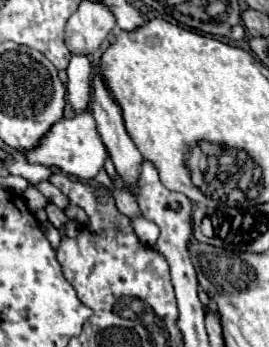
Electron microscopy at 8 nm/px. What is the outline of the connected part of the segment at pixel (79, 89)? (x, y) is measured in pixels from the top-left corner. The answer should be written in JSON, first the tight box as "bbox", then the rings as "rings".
{"bbox":[68,55,94,111],"rings":[[[72,55],[68,65],[68,103],[74,111],[84,111],[90,103],[90,79],[94,77],[94,67],[88,57]]]}

